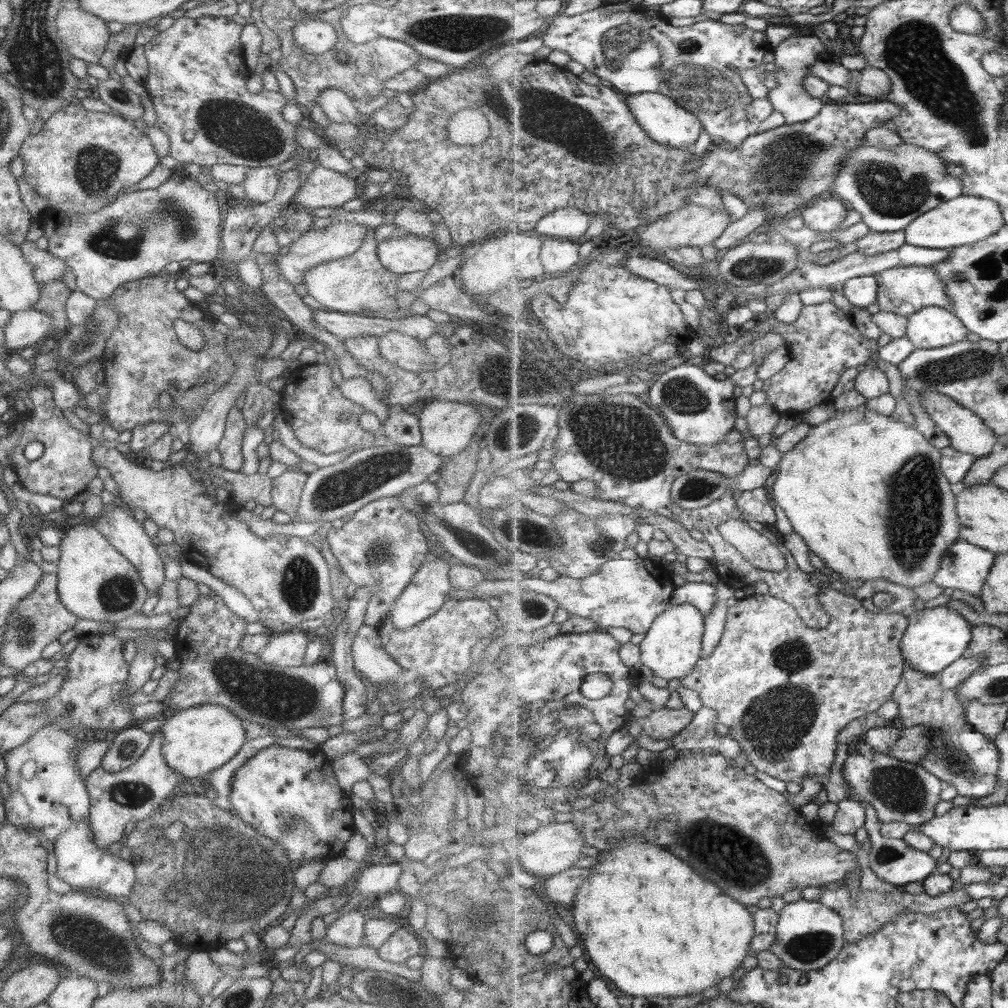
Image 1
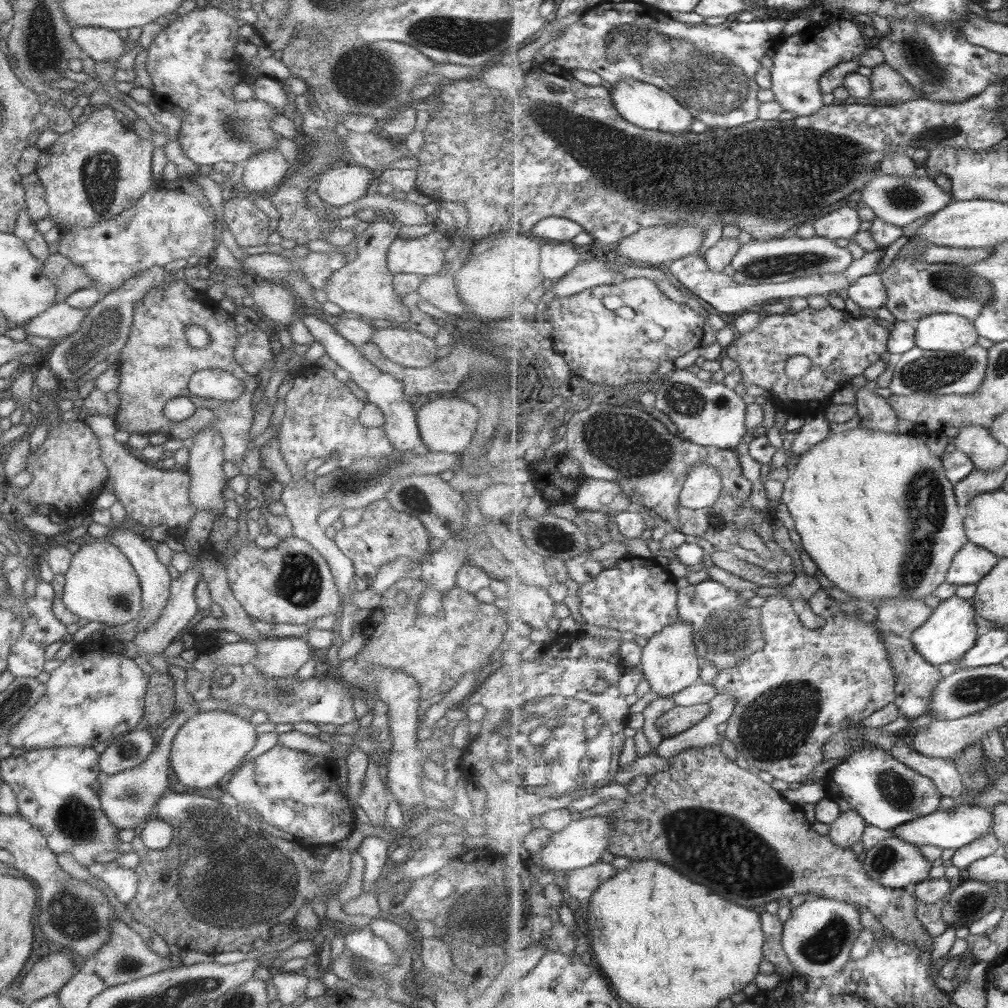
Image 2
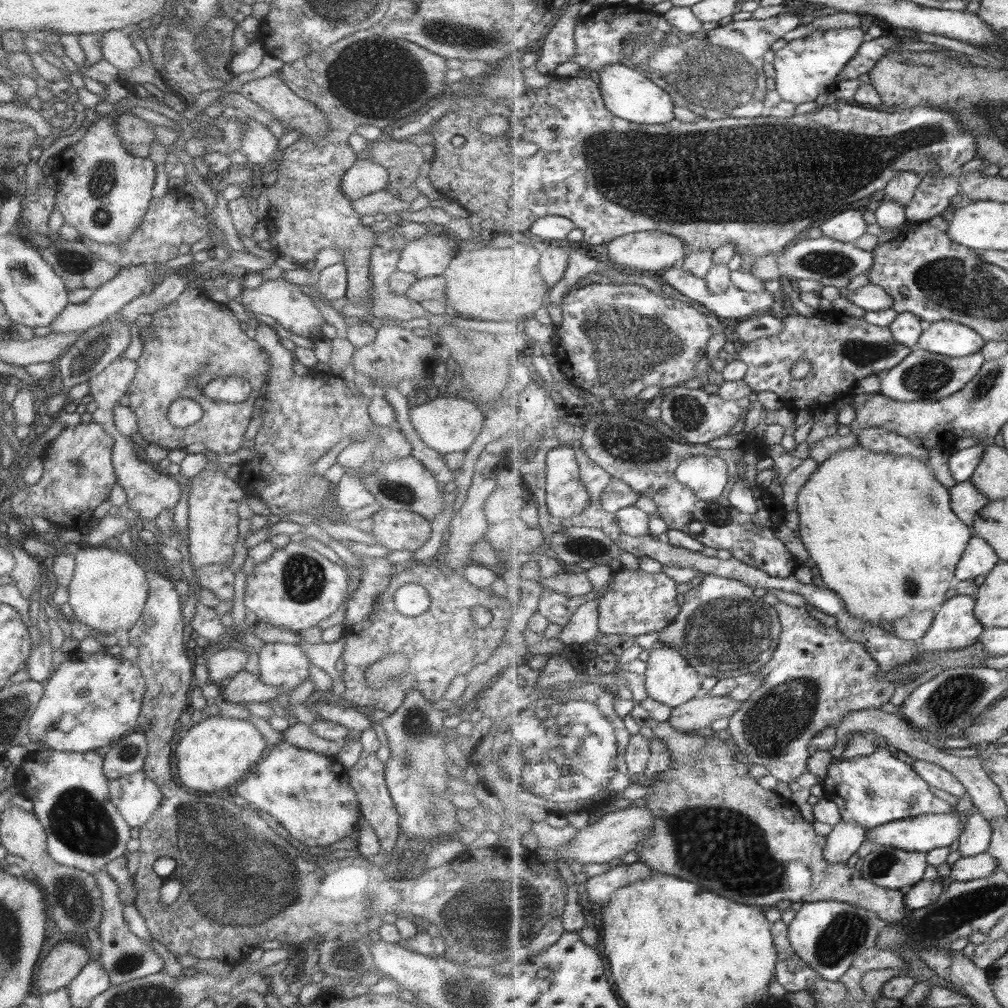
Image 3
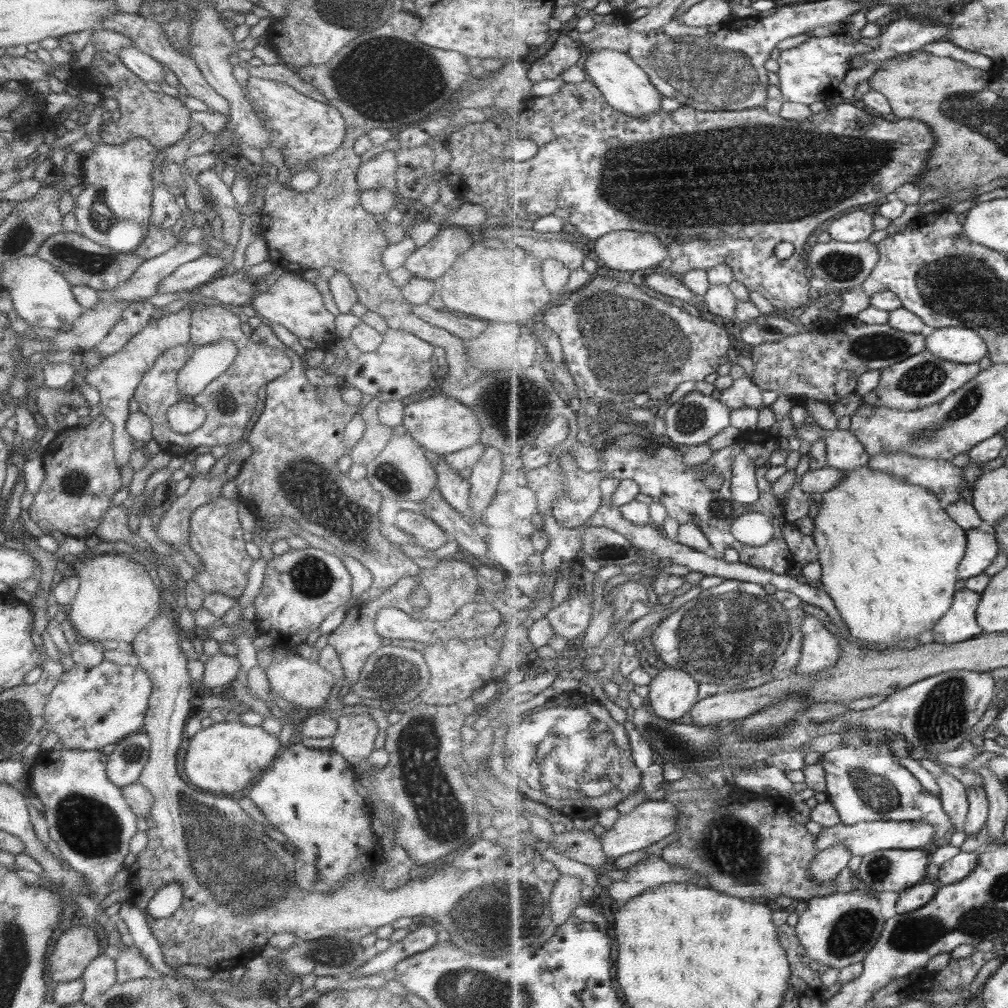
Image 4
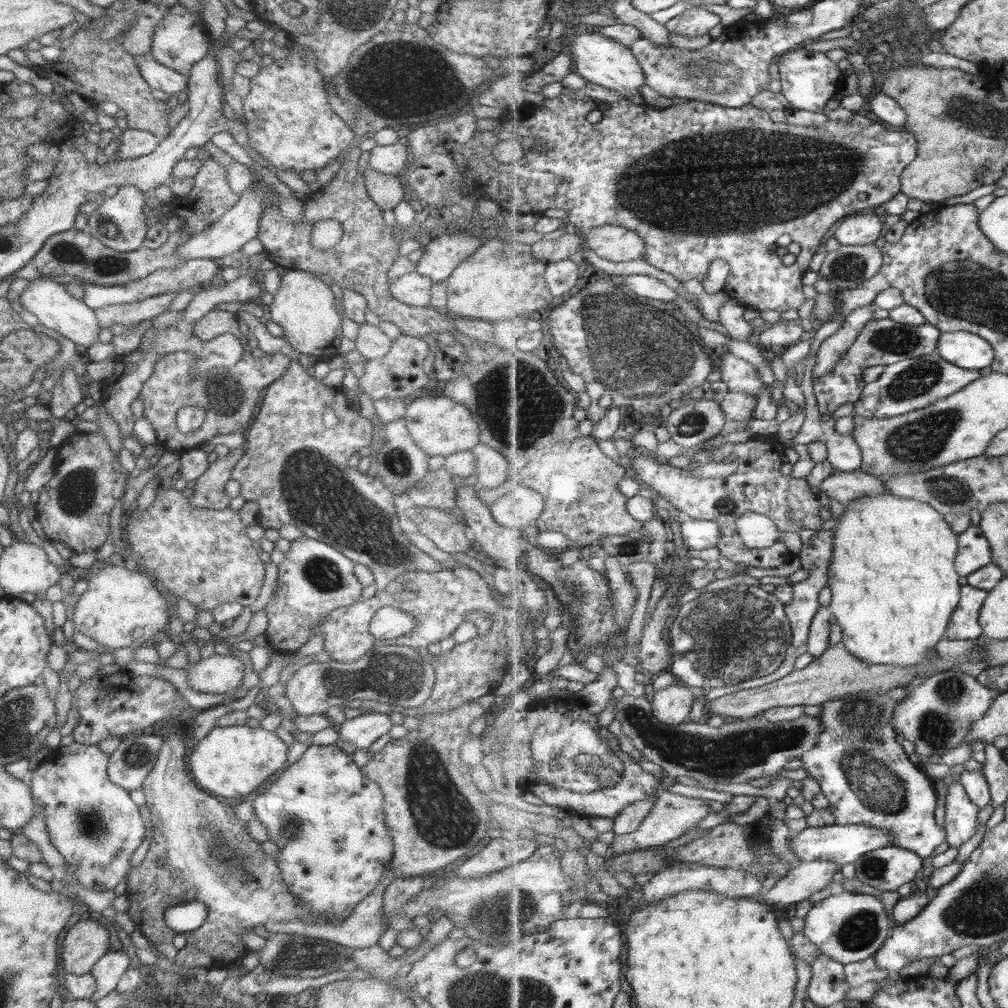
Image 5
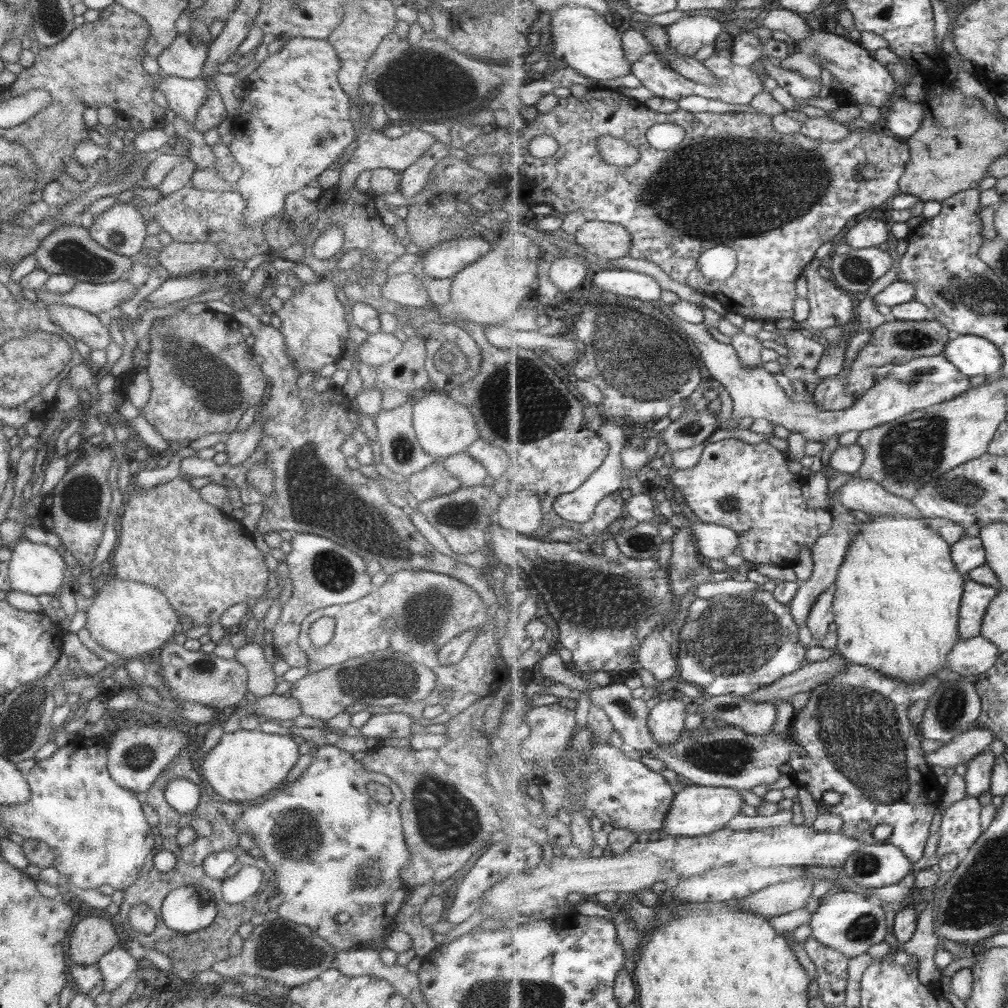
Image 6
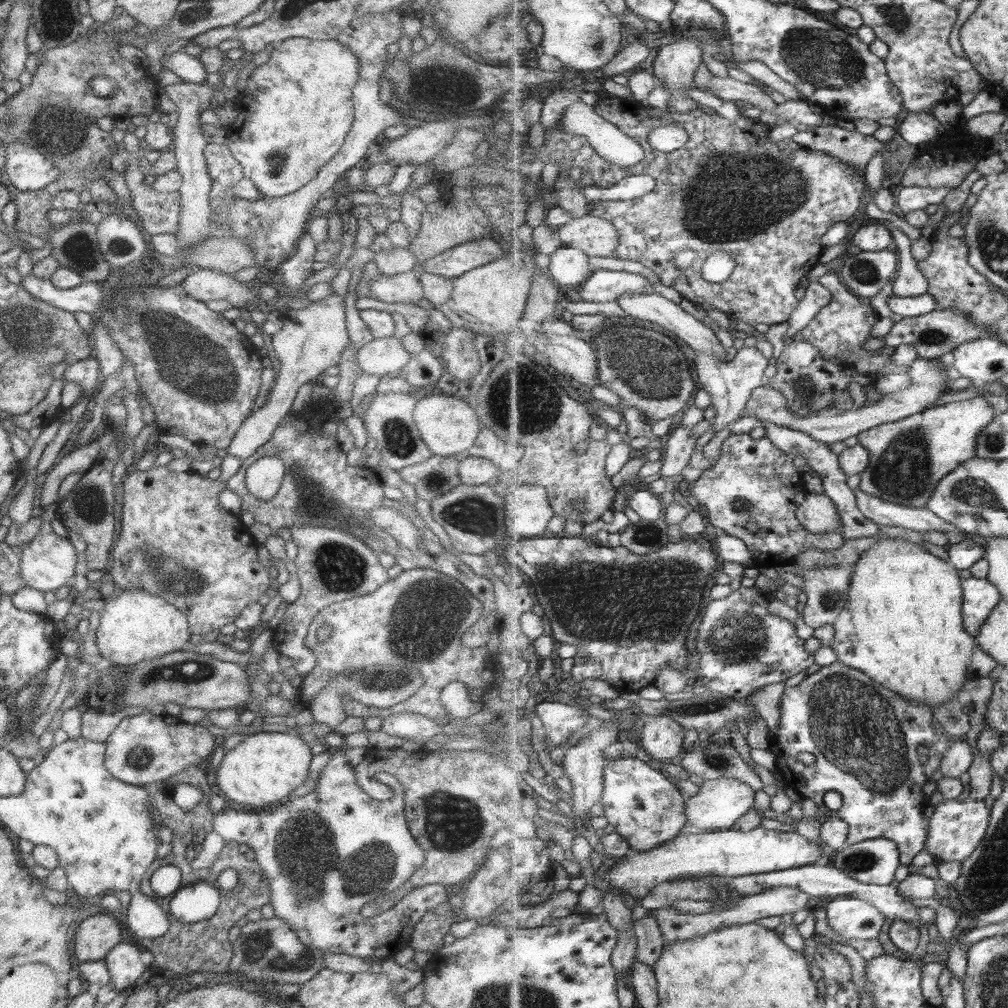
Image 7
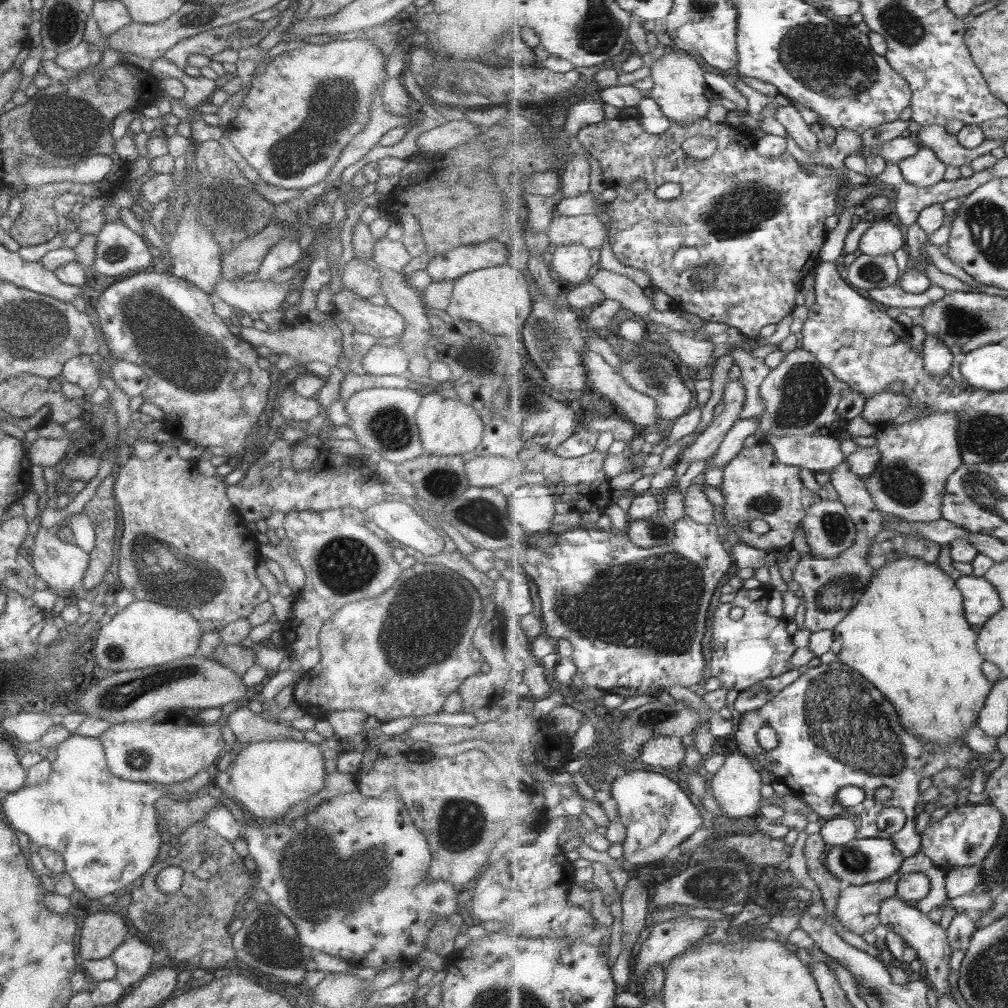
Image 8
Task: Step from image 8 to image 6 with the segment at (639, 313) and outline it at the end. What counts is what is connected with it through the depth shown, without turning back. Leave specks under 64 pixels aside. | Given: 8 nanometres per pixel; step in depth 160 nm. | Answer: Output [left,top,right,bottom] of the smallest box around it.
[651,300,973,443]

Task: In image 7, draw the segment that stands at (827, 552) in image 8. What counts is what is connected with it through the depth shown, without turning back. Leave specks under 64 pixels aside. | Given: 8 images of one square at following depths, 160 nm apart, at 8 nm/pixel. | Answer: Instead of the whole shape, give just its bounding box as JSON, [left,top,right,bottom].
[797,492,842,533]

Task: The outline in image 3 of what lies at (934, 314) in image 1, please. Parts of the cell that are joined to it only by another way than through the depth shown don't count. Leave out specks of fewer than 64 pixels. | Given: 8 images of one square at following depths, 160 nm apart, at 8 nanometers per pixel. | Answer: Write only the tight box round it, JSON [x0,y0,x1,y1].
[918,320,985,358]

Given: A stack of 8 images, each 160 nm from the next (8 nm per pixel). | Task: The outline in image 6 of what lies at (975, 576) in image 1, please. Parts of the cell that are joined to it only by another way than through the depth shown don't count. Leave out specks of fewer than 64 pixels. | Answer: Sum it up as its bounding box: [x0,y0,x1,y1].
[951,535,987,574]

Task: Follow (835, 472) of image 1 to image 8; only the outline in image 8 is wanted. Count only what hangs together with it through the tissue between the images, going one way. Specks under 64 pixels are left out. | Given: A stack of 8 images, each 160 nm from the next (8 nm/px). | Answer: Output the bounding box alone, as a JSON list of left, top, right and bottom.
[832,556,994,748]

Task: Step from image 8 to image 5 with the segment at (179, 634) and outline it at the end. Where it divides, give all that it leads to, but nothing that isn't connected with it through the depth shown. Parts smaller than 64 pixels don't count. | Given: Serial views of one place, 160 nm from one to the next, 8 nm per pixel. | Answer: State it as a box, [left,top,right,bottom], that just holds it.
[71,565,170,652]

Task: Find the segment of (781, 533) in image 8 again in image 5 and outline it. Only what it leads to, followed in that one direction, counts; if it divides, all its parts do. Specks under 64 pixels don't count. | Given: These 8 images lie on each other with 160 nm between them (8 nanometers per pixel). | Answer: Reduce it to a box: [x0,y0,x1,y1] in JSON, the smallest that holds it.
[629,440,827,568]

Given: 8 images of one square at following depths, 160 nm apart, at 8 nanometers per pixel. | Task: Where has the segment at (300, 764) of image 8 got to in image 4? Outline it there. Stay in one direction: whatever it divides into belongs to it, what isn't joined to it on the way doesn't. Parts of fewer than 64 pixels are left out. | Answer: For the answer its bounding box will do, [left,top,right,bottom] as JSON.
[184,721,282,794]

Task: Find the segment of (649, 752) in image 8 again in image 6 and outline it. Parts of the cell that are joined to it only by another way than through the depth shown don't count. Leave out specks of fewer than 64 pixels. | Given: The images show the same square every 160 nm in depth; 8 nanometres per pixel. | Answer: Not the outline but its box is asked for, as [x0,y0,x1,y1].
[648,694,687,744]

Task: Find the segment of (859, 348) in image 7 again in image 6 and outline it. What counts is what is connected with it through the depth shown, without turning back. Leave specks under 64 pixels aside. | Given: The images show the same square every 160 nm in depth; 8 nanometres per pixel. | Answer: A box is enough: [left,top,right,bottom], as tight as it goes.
[800,259,858,340]

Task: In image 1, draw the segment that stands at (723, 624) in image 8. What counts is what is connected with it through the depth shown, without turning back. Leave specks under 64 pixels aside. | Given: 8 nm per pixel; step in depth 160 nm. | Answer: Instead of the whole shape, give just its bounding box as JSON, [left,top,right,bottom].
[672,582,720,616]

